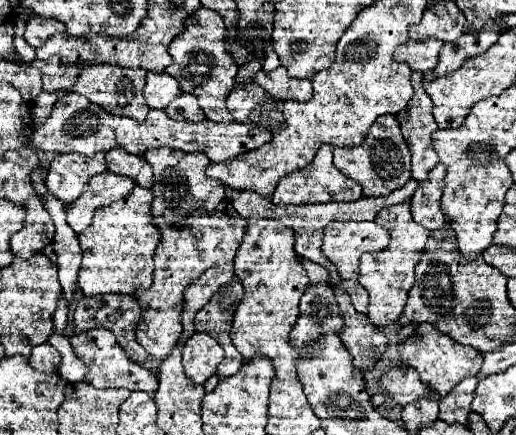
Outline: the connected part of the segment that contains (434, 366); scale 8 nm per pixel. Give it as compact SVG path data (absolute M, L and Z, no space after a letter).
M411 323L411 325L417 325L417 337L413 337L413 341L405 341L405 345L401 345L401 343L397 345L399 357L407 365L415 367L421 381L431 385L439 395L447 395L453 389L453 385L457 385L463 377L475 375L481 369L483 355L477 349L455 343L453 339L439 333L429 323Z

